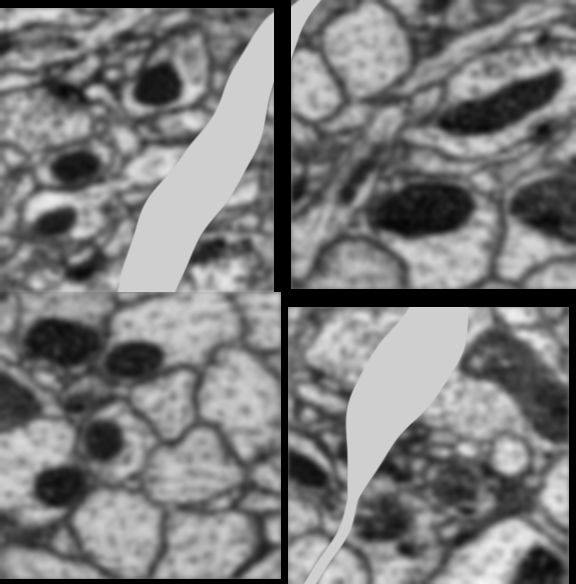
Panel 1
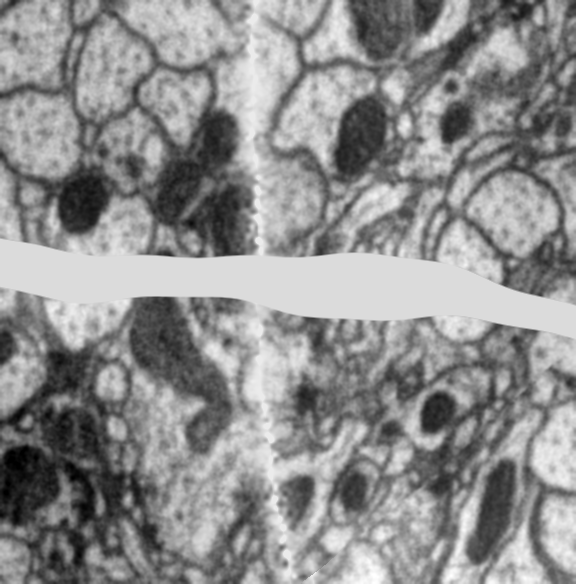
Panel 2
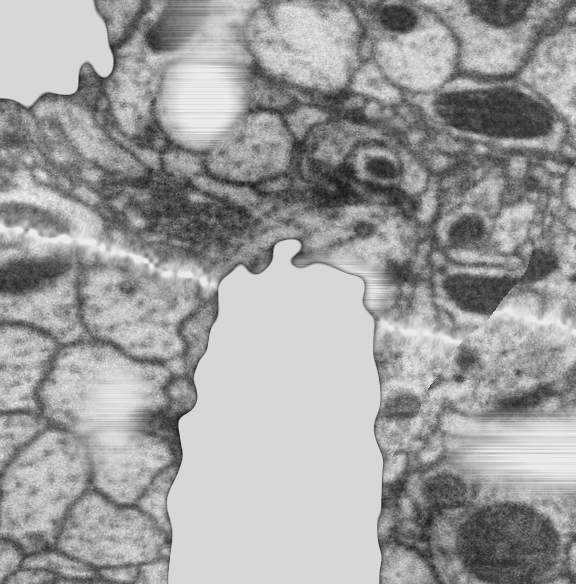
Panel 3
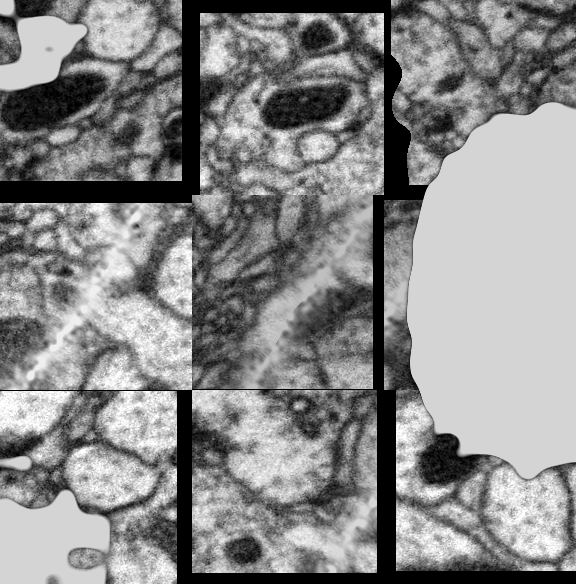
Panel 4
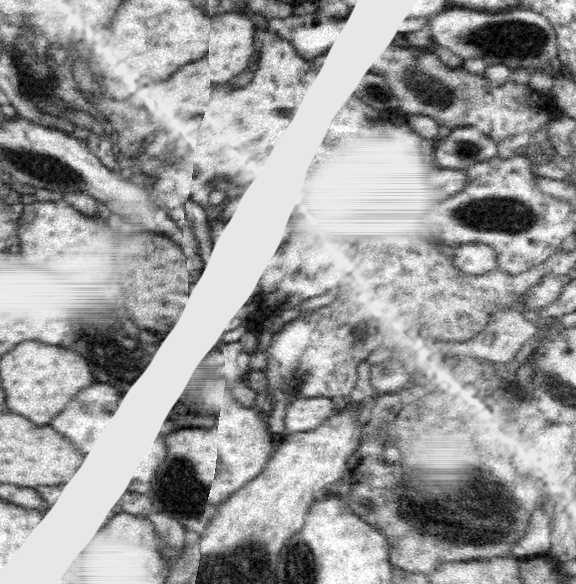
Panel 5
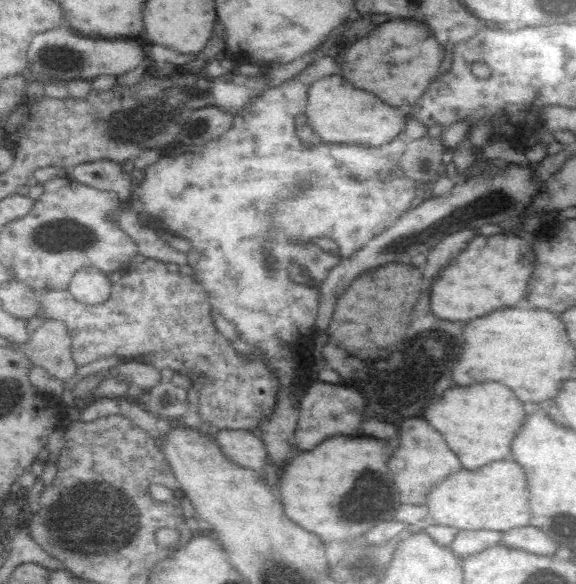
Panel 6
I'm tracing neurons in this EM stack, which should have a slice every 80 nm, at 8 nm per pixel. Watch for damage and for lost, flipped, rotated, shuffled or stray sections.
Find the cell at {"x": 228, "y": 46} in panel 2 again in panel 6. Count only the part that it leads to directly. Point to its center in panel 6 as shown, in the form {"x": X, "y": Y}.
{"x": 564, "y": 473}

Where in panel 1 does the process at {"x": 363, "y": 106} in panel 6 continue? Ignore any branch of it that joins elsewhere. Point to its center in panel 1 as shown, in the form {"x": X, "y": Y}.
{"x": 304, "y": 84}

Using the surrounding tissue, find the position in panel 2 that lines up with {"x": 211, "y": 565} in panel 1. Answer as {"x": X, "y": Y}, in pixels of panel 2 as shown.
{"x": 18, "y": 34}

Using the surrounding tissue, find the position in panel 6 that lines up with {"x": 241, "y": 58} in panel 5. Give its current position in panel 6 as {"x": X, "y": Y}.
{"x": 312, "y": 118}

